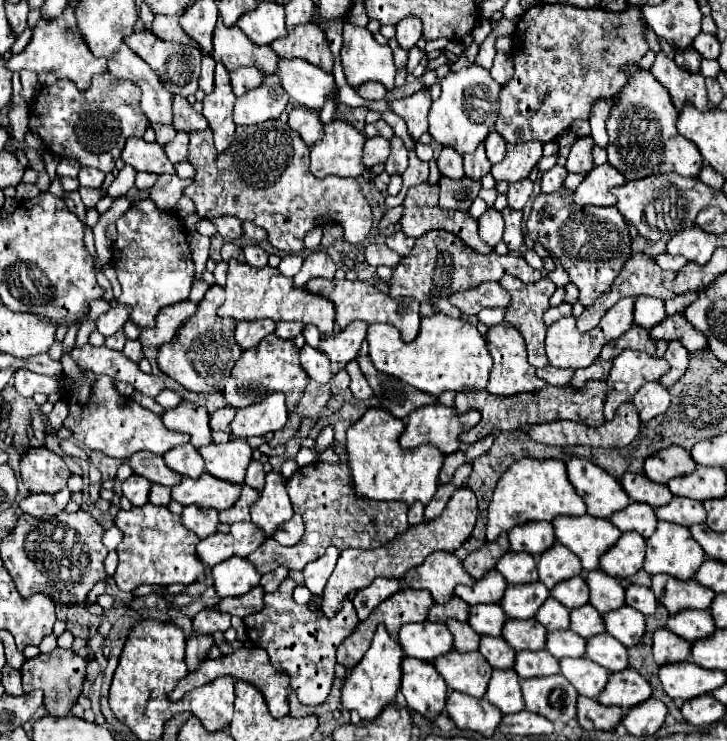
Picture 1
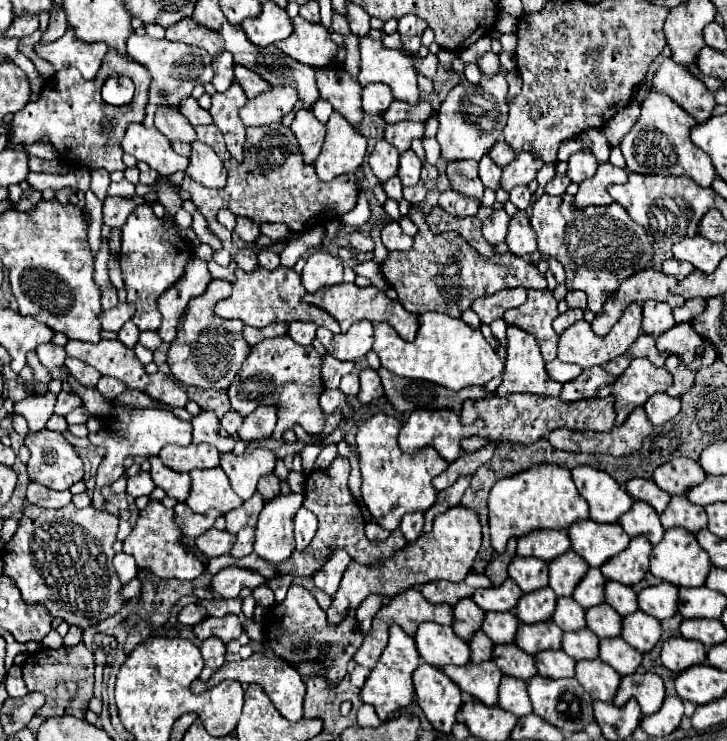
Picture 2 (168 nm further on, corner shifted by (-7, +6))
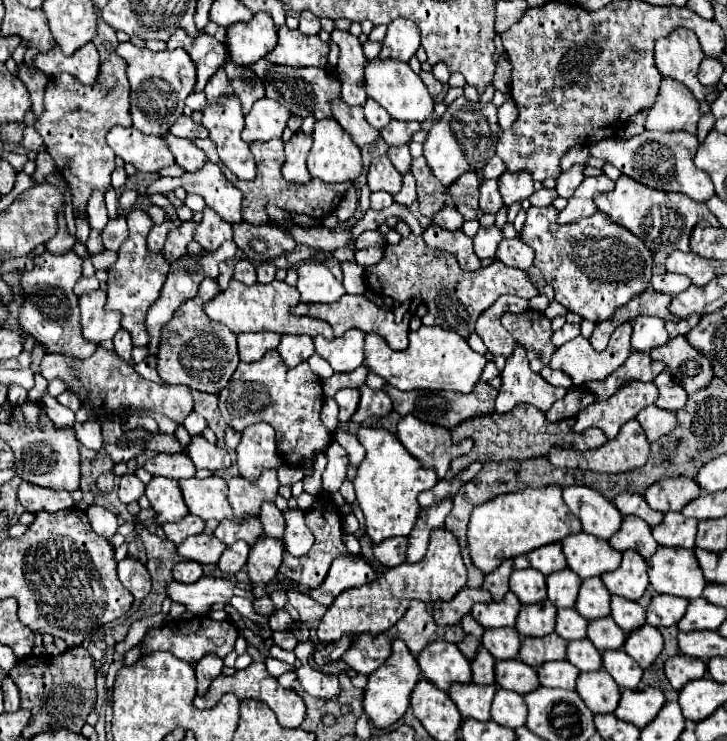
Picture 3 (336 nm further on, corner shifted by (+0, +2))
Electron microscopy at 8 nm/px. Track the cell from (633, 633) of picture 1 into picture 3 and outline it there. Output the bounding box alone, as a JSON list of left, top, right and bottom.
[624,625,664,669]

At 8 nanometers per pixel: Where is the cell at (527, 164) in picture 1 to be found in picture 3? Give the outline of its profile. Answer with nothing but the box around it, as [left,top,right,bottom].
[498,173,534,205]

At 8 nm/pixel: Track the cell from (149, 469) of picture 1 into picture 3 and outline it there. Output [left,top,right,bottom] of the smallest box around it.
[146,477,188,525]

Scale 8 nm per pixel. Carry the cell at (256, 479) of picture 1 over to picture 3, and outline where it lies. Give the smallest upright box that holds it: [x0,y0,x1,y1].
[260,503,284,539]

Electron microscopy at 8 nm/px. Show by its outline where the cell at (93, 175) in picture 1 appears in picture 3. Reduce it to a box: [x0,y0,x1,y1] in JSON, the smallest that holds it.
[86,191,108,233]

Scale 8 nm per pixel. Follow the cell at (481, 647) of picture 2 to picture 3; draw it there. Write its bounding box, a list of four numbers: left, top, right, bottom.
[472,647,494,685]

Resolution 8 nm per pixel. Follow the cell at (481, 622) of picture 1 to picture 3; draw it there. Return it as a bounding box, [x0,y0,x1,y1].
[482,627,520,659]

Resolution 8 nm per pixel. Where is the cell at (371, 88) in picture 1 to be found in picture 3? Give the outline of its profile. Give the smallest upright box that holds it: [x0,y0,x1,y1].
[364,99,392,129]

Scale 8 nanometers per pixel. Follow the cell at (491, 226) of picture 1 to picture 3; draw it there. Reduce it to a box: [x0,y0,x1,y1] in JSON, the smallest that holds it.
[474,225,502,259]

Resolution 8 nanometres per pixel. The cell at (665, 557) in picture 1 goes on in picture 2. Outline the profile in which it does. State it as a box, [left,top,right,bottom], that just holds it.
[651,529,711,587]

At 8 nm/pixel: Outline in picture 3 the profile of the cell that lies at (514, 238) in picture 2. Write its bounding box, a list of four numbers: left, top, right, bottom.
[496,237,534,271]

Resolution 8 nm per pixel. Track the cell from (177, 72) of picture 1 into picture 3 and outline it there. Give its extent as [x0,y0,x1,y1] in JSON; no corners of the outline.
[116,43,196,135]

